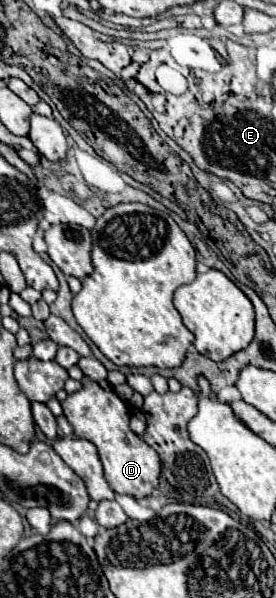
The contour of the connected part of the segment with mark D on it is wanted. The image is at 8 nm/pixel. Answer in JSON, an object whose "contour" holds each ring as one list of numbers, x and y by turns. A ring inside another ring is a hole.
{"contour":[[84,377,82,389,74,395,68,395,68,399,62,401,62,409,74,429,74,437,88,439,96,447,98,457,104,465,104,477,114,493,124,493,142,499,158,487,158,453,152,447,146,447,146,443,142,443,142,439,128,427,128,407,114,391,106,391,96,381]]}

